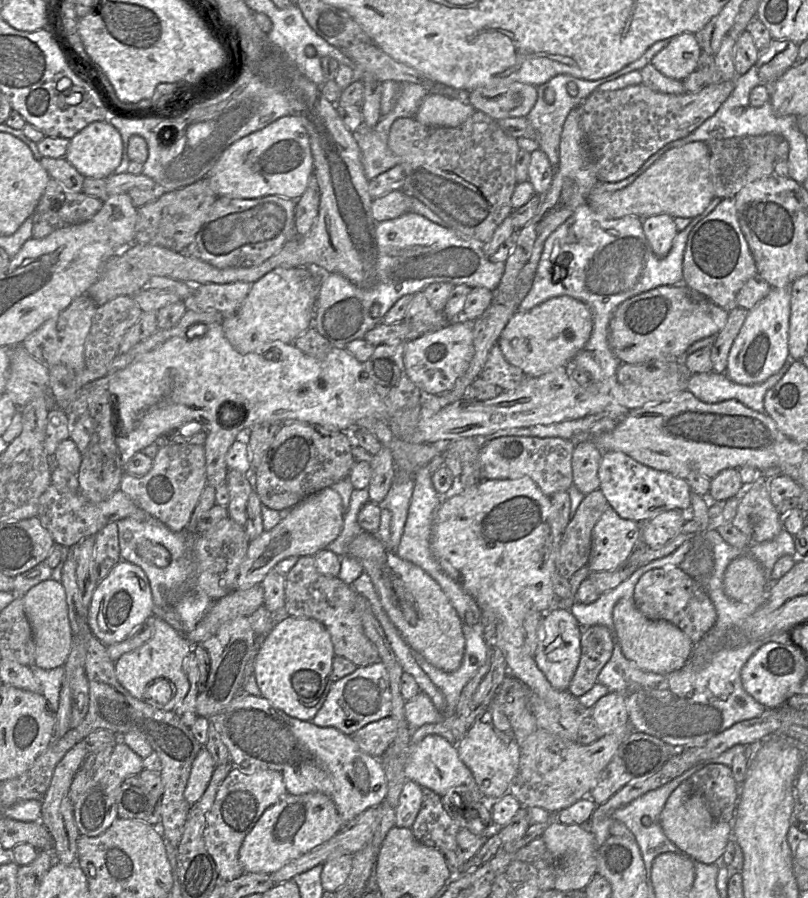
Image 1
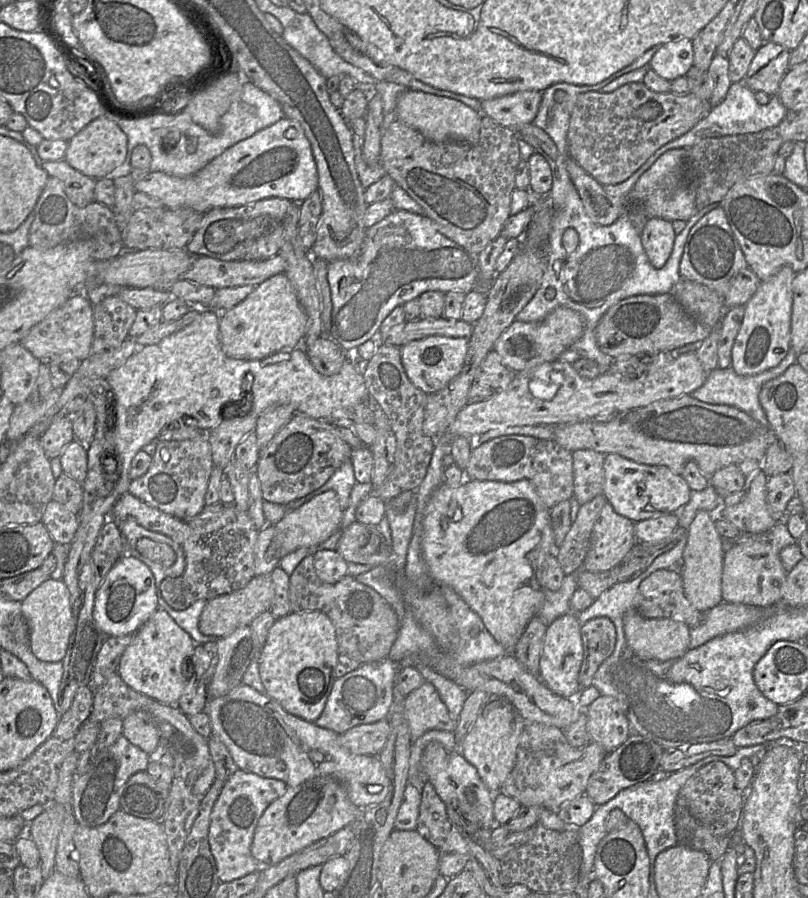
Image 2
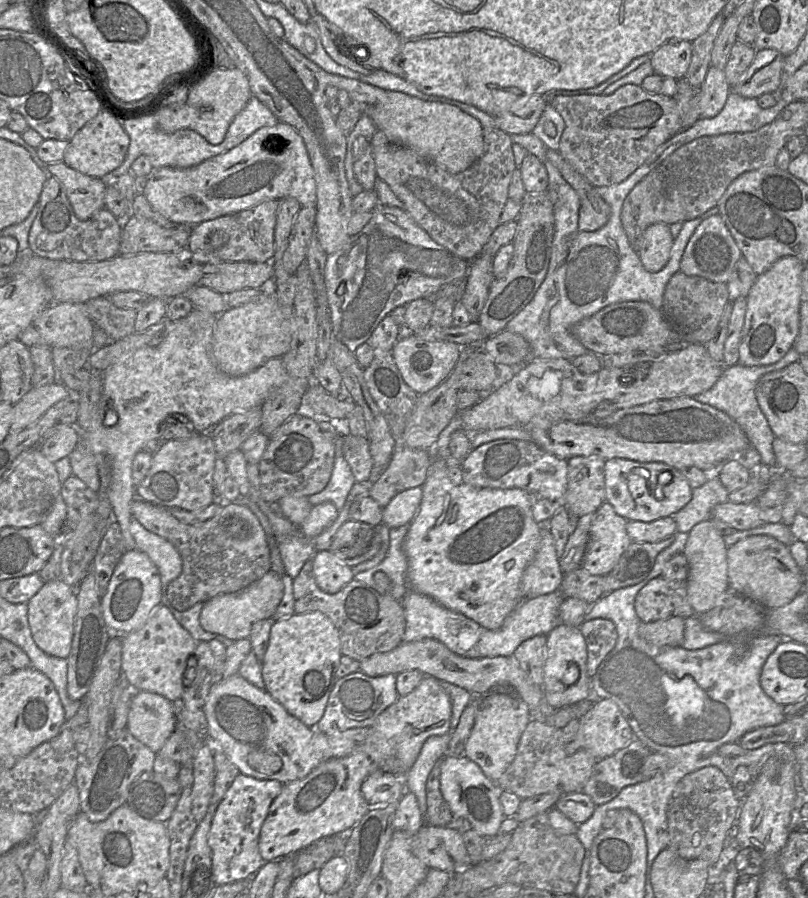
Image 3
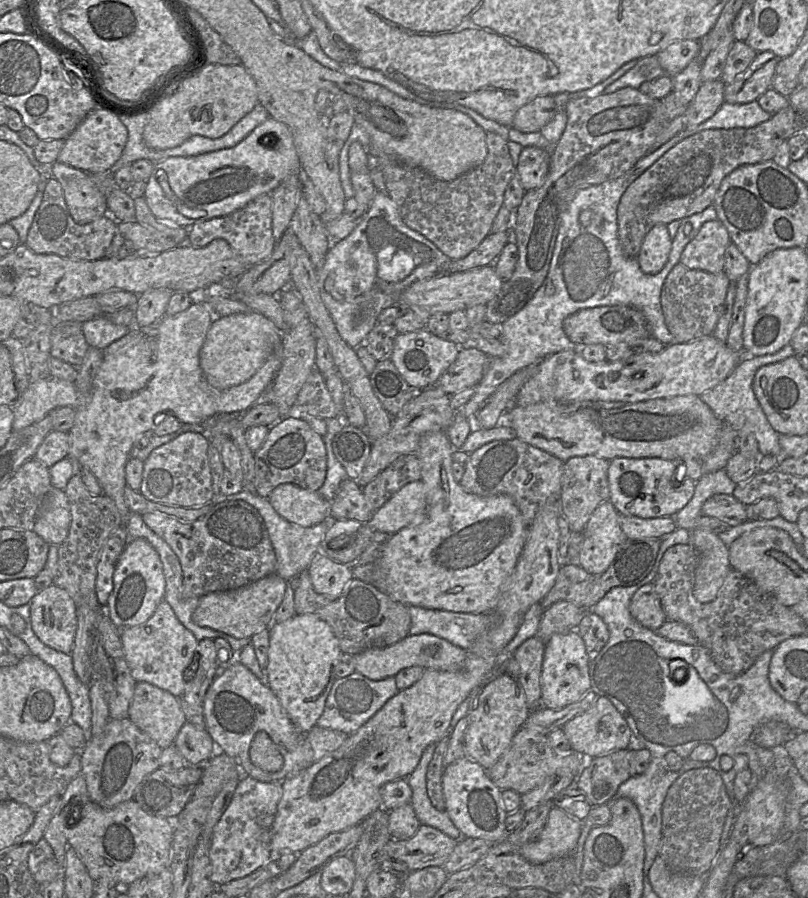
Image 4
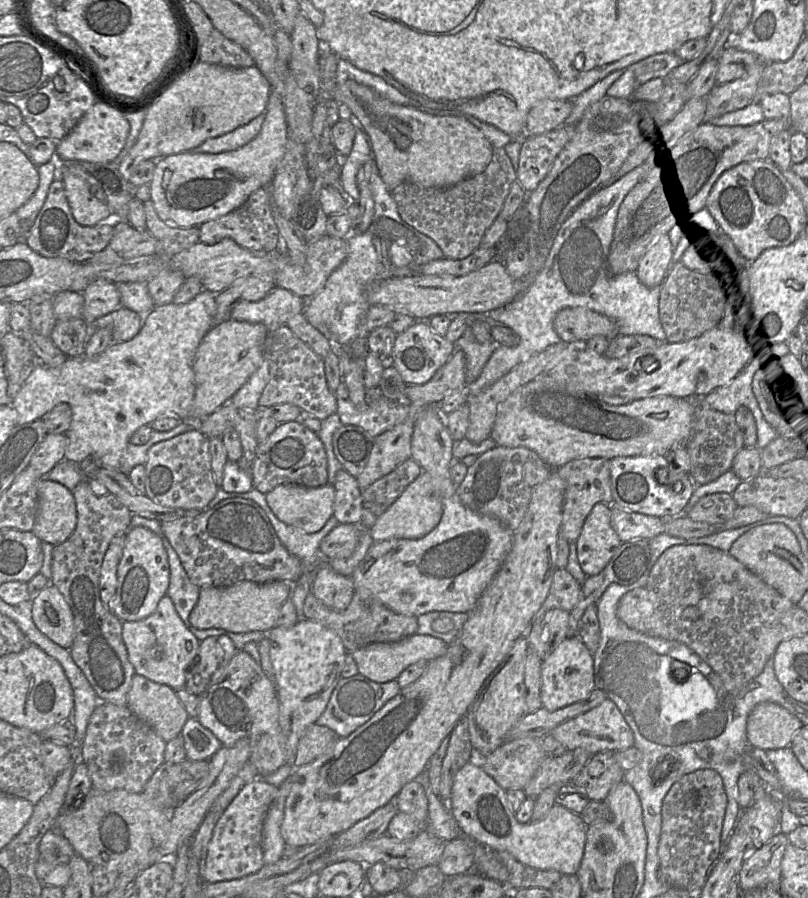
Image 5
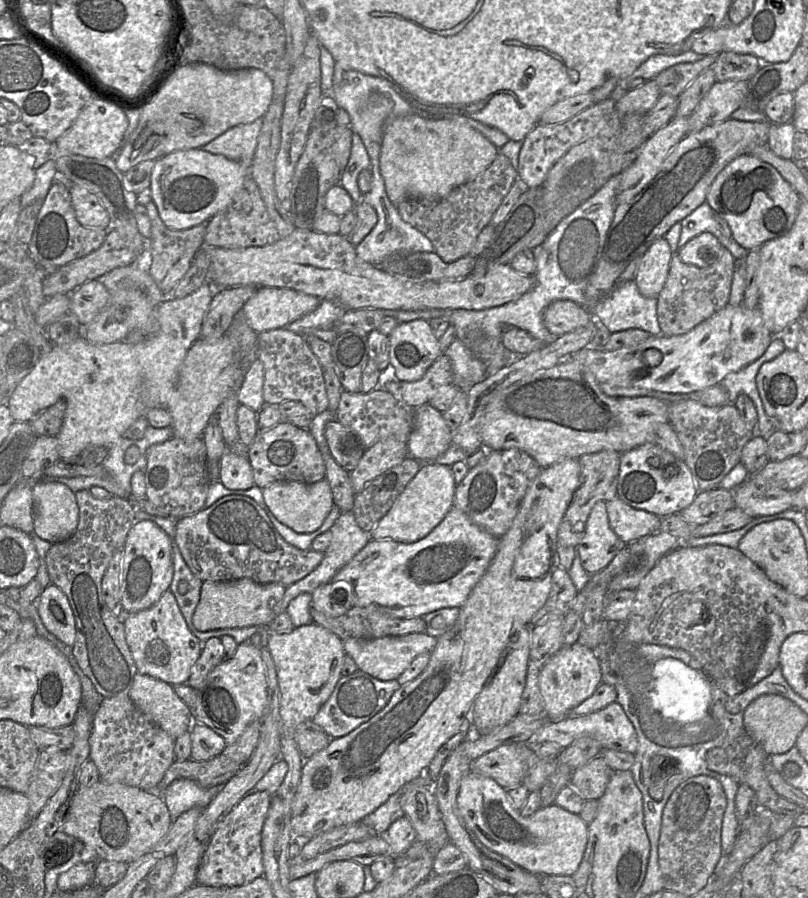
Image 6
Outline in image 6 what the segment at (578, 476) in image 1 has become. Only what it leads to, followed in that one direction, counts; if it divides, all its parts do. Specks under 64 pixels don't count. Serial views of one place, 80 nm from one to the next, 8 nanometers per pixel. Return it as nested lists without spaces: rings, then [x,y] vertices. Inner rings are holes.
[[[604,450],[578,458],[580,464],[580,485],[574,492],[573,498],[559,525],[559,546],[570,546],[576,549],[583,536],[586,521],[595,503],[598,501],[607,502],[617,498],[620,457],[621,453],[619,452]]]

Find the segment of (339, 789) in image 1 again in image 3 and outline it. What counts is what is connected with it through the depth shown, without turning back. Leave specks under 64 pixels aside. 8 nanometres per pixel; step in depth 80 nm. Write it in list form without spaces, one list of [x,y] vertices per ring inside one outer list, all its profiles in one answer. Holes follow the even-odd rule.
[[[239,673],[223,678],[215,683],[209,690],[203,707],[207,719],[207,737],[218,749],[222,750],[241,774],[258,780],[275,780],[283,785],[306,777],[318,767],[325,759],[321,751],[315,746],[315,734],[320,733],[291,715],[278,703],[265,689],[259,689]],[[253,751],[265,751],[280,757],[282,768],[279,772],[267,775],[253,769],[248,763],[248,755]],[[374,771],[361,785],[361,793],[370,807],[399,802],[406,791],[403,776]]]

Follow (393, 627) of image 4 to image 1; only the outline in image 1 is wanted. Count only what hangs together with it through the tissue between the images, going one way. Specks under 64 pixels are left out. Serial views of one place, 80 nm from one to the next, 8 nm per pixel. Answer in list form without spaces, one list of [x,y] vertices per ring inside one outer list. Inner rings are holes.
[[[300,556],[285,575],[284,607],[288,614],[299,618],[312,618],[322,623],[330,634],[335,656],[347,658],[357,667],[379,661],[377,649],[362,627],[361,616],[356,607],[356,598],[359,595],[339,577],[328,577],[320,573],[313,556]]]

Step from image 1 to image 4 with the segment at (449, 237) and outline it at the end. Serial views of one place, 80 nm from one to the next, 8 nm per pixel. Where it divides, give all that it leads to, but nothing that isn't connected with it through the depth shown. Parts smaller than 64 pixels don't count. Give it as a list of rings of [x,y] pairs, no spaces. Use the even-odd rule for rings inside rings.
[[[375,191],[369,209],[353,232],[343,240],[332,242],[323,267],[318,269],[320,295],[341,338],[356,349],[365,344],[383,309],[398,304],[402,292],[411,284],[442,273],[451,260],[434,243],[404,223],[388,192]]]

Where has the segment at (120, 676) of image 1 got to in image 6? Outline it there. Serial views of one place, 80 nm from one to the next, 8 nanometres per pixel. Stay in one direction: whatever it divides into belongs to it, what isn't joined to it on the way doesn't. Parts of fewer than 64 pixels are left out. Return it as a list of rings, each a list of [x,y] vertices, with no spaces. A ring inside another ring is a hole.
[[[167,589],[151,607],[123,616],[125,637],[137,672],[174,686],[187,683],[202,651],[202,642],[190,631],[174,594]]]

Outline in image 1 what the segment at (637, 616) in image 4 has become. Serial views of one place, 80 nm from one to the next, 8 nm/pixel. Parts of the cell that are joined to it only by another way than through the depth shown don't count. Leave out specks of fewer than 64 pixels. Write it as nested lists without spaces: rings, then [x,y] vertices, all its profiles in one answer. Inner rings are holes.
[[[678,567],[656,568],[645,572],[638,580],[633,601],[637,609],[650,620],[665,620],[682,630],[697,643],[714,625],[717,619],[715,607],[704,589],[689,574]]]

